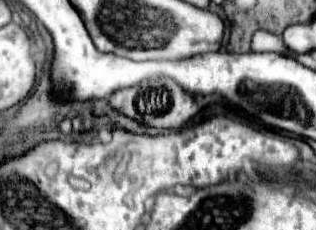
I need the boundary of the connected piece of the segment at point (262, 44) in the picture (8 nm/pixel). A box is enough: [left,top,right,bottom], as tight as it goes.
[252,30,292,56]

